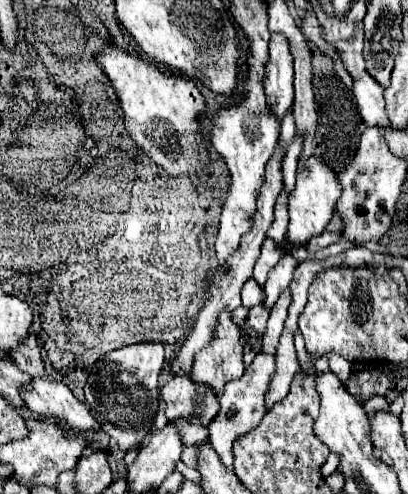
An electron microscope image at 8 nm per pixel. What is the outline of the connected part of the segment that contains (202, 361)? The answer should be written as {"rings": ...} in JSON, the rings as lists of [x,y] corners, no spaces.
{"rings":[[[222,313],[218,319],[214,343],[208,349],[196,353],[192,379],[194,383],[208,385],[214,389],[216,397],[222,397],[224,385],[240,379],[244,373],[244,347],[240,343],[240,329],[232,323],[228,313]]]}

